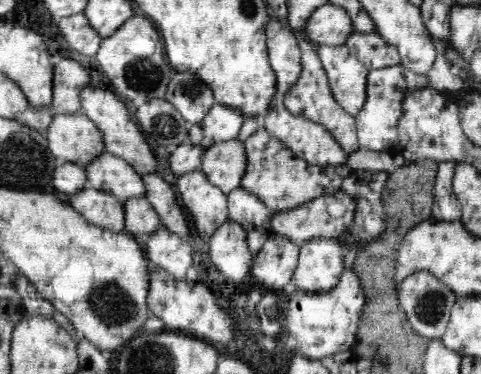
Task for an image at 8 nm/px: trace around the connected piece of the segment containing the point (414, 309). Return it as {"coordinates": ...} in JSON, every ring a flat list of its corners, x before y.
{"coordinates":[[418,270,404,278,398,289,398,295,400,307,407,315,413,330,426,340,441,339,447,330,452,308,458,298,457,294,450,291,444,283,440,283,429,270]]}

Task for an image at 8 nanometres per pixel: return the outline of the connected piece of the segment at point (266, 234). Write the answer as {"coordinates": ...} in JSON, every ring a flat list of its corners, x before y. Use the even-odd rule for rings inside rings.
{"coordinates":[[242,188,232,190,227,194,227,209,229,218,244,227,248,246,253,255,259,251,259,248,262,248,268,238,275,234,270,224,272,211,255,194]]}

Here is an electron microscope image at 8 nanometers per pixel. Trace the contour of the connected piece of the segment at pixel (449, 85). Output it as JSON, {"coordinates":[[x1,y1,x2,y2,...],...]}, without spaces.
{"coordinates":[[433,40,433,47,436,50,436,62,426,73,429,88,439,93,448,93,461,90,465,85,463,76,453,72,451,66,446,62,446,47,439,40]]}

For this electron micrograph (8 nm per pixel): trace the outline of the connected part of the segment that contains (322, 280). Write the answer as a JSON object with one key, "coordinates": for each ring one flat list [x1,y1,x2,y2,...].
{"coordinates":[[326,237,305,242,299,247,299,259,290,283,296,287,296,292,329,292,336,288,339,278,346,271,343,265,344,256,343,245,338,238]]}

